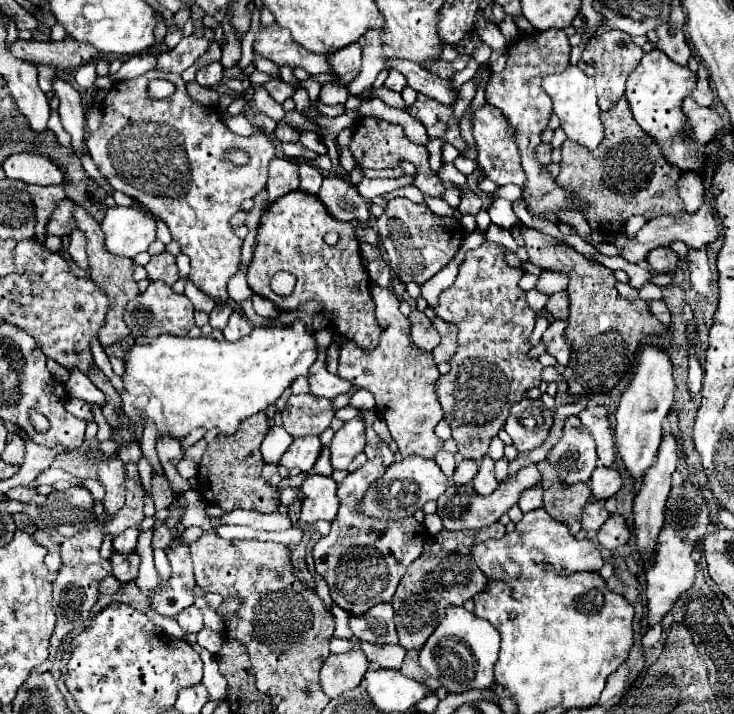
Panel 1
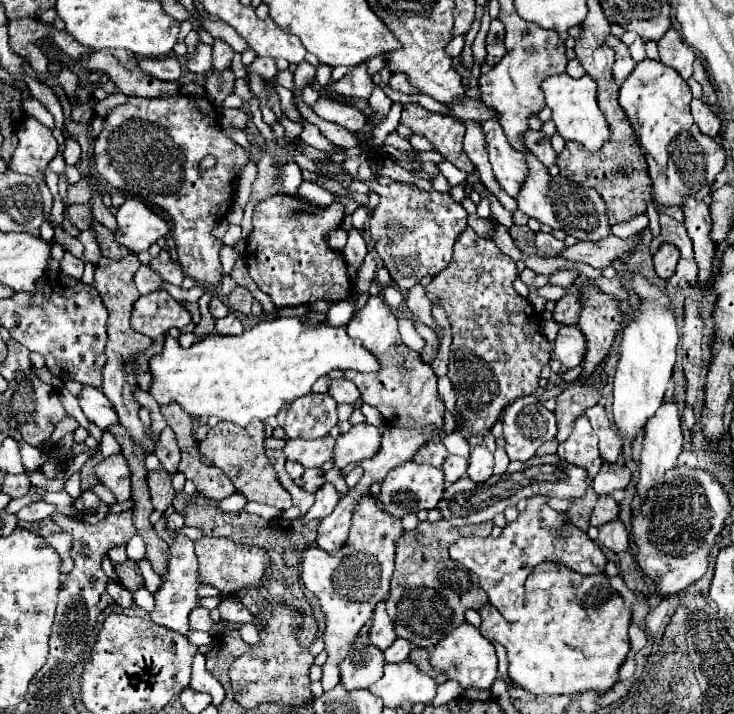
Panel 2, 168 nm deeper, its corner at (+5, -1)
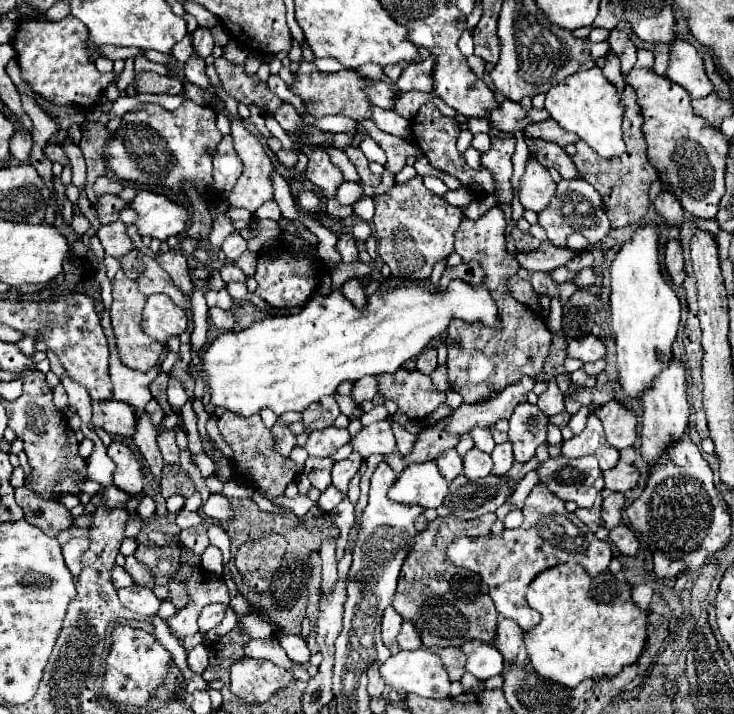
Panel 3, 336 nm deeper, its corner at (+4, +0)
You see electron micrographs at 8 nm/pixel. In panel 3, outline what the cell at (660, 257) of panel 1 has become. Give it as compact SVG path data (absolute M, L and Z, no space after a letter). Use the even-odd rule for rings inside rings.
M676 239L668 241L666 243L666 251L664 251L664 265L666 265L666 271L672 279L674 285L682 285L684 283L684 257L682 257L682 247Z

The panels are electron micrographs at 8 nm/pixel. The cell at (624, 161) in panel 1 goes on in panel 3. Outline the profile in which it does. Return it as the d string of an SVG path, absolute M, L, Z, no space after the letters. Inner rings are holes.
M608 49L608 53L604 55L604 59L606 59L606 63L602 67L602 73L616 87L616 91L620 93L620 103L624 107L622 131L624 131L626 151L622 153L622 157L604 159L598 153L594 153L586 143L578 141L576 143L576 155L572 157L572 161L574 161L574 165L576 165L578 173L580 173L578 177L584 177L602 195L604 205L606 205L608 219L610 219L612 227L618 229L618 227L626 227L626 225L632 225L632 223L640 223L644 219L644 215L648 213L648 205L650 205L648 203L648 189L658 179L658 173L648 163L648 157L646 157L646 141L644 141L644 135L640 131L640 125L642 125L640 107L638 107L638 103L634 99L634 89L630 85L626 85L626 81L624 81L624 75L620 71L620 59L614 55L612 49Z

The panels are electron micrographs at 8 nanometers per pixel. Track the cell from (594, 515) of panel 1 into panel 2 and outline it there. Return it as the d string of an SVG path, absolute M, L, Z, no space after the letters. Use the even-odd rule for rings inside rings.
M599 496L599 502L591 514L591 526L601 526L611 520L617 520L619 516L619 504L613 496Z

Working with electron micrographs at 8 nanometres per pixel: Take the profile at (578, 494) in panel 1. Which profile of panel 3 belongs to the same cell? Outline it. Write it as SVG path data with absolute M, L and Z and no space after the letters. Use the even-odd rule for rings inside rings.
M598 497L590 509L576 509L576 517L584 525L588 525L590 531L596 531L600 527L600 505L602 505L602 497Z

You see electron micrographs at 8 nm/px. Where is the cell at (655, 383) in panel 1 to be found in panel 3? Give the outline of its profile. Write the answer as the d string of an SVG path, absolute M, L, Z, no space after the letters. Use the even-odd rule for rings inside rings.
M646 223L636 229L630 241L626 241L612 261L610 267L610 305L612 305L612 331L616 335L616 359L618 359L618 383L622 391L630 399L638 399L654 387L654 379L664 371L666 363L670 361L672 355L672 343L678 333L678 323L680 323L680 301L672 287L664 281L660 273L660 261L658 261L658 225Z

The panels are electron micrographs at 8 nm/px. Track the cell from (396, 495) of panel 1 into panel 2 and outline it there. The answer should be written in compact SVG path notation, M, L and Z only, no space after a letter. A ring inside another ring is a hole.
M411 460L411 462L405 462L405 464L393 468L389 472L389 476L383 480L383 486L381 486L383 510L395 518L403 518L405 514L419 512L419 510L431 510L441 500L443 490L445 490L445 480L443 480L441 468L417 464Z

